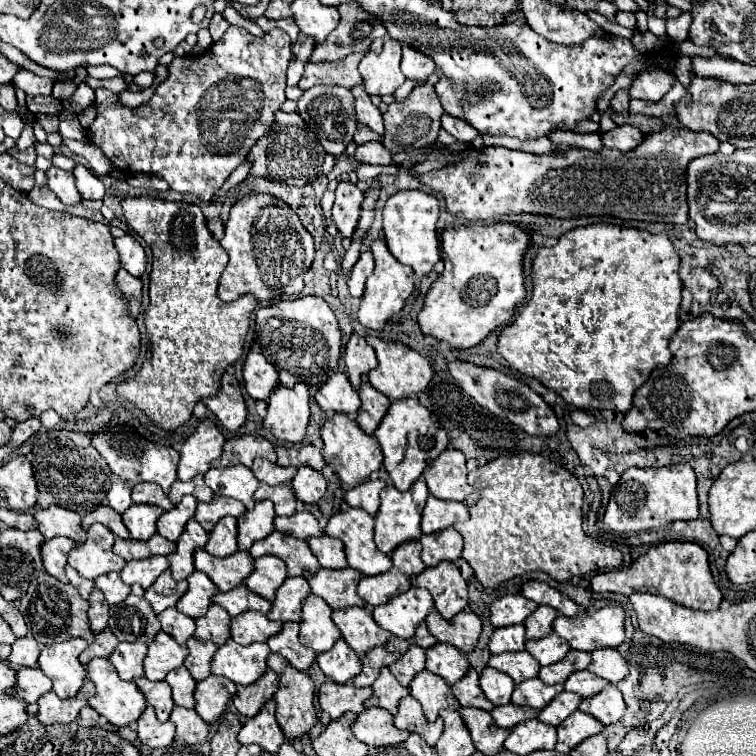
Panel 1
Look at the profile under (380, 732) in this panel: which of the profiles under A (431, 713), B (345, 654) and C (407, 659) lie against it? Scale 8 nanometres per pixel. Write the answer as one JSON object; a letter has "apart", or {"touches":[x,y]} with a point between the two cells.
{"A":"apart","B":"apart","C":"apart"}

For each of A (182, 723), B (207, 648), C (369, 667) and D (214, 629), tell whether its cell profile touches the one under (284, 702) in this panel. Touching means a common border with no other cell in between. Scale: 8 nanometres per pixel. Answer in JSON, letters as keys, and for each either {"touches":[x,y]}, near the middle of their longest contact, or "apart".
{"A":"apart","B":"apart","C":"apart","D":"apart"}

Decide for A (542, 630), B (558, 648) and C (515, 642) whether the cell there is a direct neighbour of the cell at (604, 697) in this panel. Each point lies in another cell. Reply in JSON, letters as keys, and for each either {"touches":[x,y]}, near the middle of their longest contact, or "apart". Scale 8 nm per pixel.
{"A":"apart","B":"apart","C":"apart"}

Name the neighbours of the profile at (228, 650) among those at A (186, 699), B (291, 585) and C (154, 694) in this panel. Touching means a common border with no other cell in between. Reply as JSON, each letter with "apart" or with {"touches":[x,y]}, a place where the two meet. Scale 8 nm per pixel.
{"A":"apart","B":"apart","C":"apart"}

